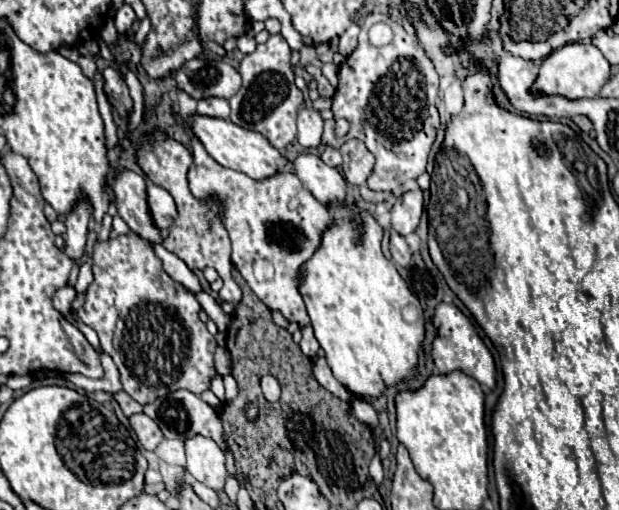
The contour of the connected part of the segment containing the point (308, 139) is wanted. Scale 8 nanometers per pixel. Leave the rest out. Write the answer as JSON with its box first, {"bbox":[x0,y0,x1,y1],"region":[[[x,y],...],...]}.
{"bbox":[297,107,323,147],"region":[[[303,107],[297,117],[297,139],[303,147],[319,147],[323,135],[323,117],[313,107]]]}

